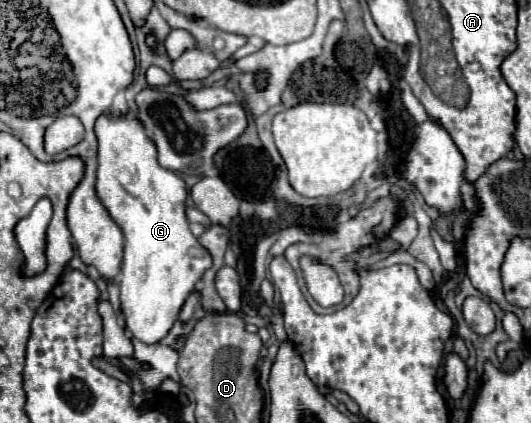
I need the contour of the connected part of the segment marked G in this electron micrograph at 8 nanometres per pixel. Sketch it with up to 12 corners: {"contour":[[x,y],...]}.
{"contour":[[134,112],[96,122],[132,338],[168,336],[212,266]]}

